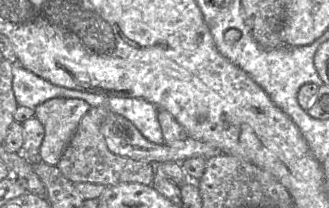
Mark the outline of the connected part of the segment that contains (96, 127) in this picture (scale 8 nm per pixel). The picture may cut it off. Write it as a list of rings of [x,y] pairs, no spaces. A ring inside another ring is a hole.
[[[107,106],[91,107],[80,120],[68,146],[56,165],[62,175],[73,183],[93,183],[113,186],[119,183],[141,183],[151,185],[155,176],[155,165],[136,161],[111,152],[101,133],[101,124],[111,111]]]

